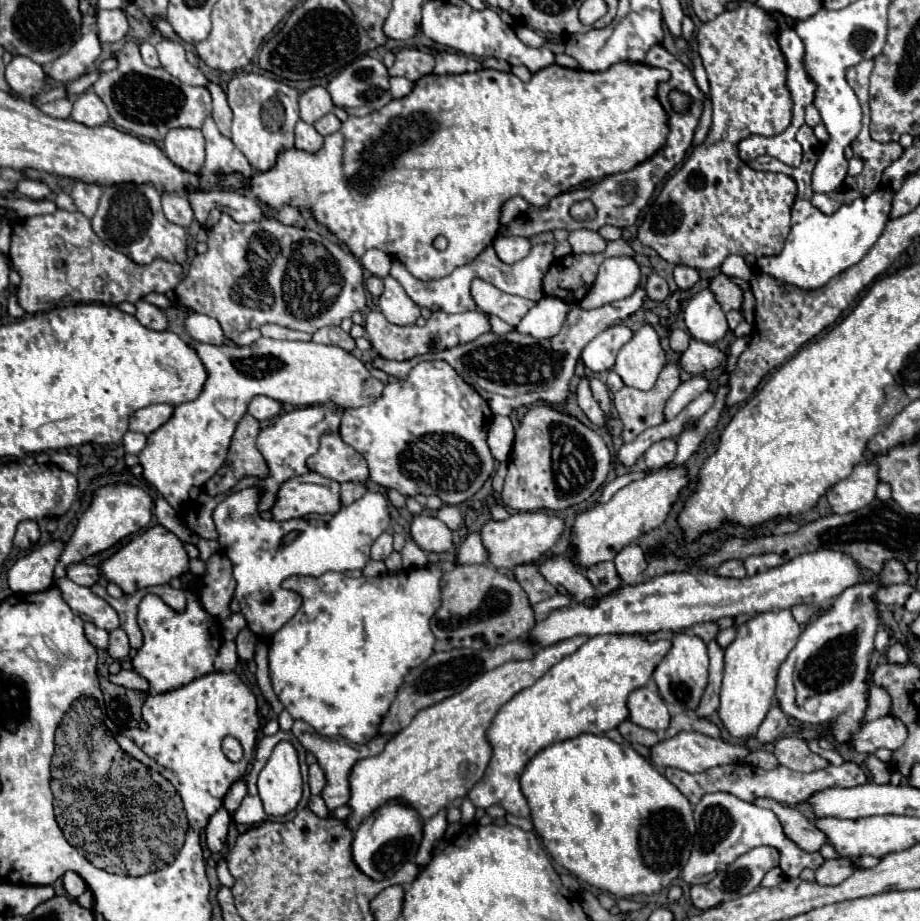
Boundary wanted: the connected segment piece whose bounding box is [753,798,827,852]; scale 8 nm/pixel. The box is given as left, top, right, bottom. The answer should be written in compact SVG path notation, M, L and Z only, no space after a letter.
M757 798L753 804L755 804L755 806L761 806L761 808L773 810L773 812L777 814L777 818L781 820L785 834L787 834L799 848L803 848L805 852L819 852L821 846L827 844L827 836L815 826L815 822L807 820L797 808L779 804L779 802L769 800L769 798Z

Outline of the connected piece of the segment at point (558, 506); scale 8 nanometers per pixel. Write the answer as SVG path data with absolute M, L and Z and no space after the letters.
M551 406L529 408L515 432L501 504L511 510L563 510L587 500L607 478L611 452L603 438L577 418Z

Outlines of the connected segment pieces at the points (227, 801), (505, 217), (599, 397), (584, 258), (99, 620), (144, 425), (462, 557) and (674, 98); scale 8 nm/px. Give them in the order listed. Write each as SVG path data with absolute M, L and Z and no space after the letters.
M237 780L237 782L231 786L231 790L227 792L227 796L223 798L223 806L225 806L229 812L235 812L237 806L241 804L241 800L245 798L245 794L247 794L247 784L245 784L245 780Z
M513 196L503 204L501 210L501 224L509 224L513 218L517 218L519 214L523 214L529 208L529 204L521 198L521 196Z
M589 376L589 386L591 386L591 392L593 392L595 400L597 400L599 406L603 408L603 412L611 414L611 398L609 398L607 386L605 386L601 380L597 380L595 376Z
M613 240L599 254L569 254L557 258L543 278L543 294L561 298L567 304L579 304L591 290L599 264L609 256L635 256L635 252L625 240Z
M55 578L53 586L61 592L61 598L69 604L69 608L85 622L93 622L95 626L111 632L119 628L119 616L113 612L105 600L95 596L89 588L73 584L67 578Z
M169 404L145 406L129 418L129 430L131 432L141 432L141 434L147 436L153 430L157 430L161 424L165 424L171 414L173 414L173 406L169 406Z
M473 532L461 544L457 554L457 564L485 564L485 562L489 562L489 552L483 546L481 534Z
M671 90L671 94L669 94L669 100L671 100L671 106L673 106L673 110L677 110L677 112L683 112L683 110L687 110L687 108L693 104L691 96L687 96L687 94L679 92L679 90Z

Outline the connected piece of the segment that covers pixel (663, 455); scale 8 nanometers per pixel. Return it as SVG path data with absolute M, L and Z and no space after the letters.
M667 438L667 440L655 442L655 444L645 452L643 458L645 458L649 470L659 470L659 468L663 468L665 464L673 462L675 452L677 452L677 440Z

